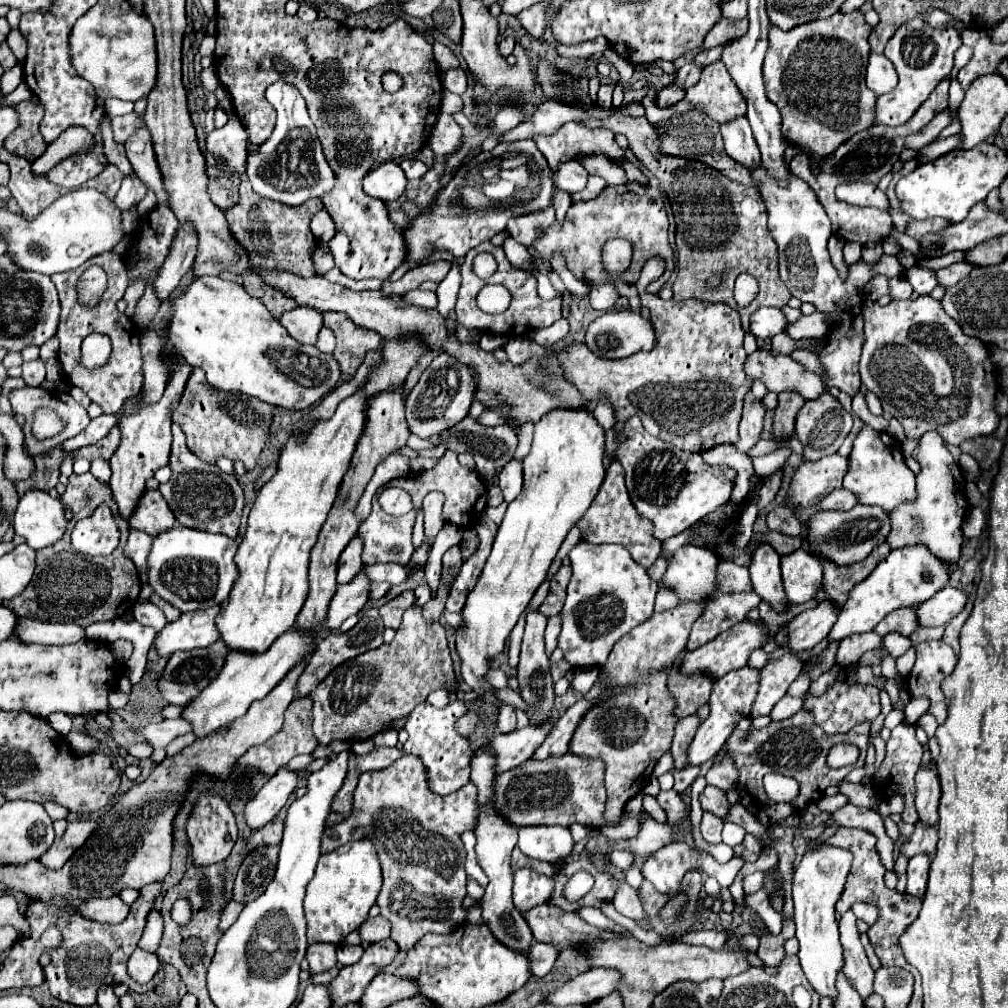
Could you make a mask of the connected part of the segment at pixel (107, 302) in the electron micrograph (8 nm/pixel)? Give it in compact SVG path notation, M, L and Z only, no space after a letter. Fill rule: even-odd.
M105 253L105 255L97 255L91 261L87 261L85 265L77 267L73 271L55 273L51 277L57 291L59 291L59 301L61 301L61 321L59 321L59 329L57 329L57 339L59 339L57 359L59 359L61 367L63 367L63 377L65 377L65 381L69 385L81 387L91 397L93 403L103 407L105 413L115 413L115 411L121 411L127 397L139 393L141 383L143 383L143 361L140 351L139 329L137 329L137 325L131 323L129 317L125 317L125 315L121 315L117 311L117 301L123 299L125 287L129 285L127 267L125 267L123 259L117 253ZM91 261L93 261L93 265L99 265L99 267L103 267L107 271L109 287L103 293L101 303L95 309L85 309L85 307L81 307L77 303L75 281L91 265ZM87 333L105 333L105 335L111 337L111 359L103 367L99 367L95 371L87 371L87 367L83 367L79 363L79 359L81 359L81 341L87 337Z

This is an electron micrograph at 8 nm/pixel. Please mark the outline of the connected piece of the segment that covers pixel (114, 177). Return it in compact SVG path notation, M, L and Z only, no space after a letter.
M107 163L105 171L99 173L95 179L91 179L91 187L105 193L109 199L115 199L115 195L119 191L119 185L121 185L121 179L123 179L123 173L115 165Z

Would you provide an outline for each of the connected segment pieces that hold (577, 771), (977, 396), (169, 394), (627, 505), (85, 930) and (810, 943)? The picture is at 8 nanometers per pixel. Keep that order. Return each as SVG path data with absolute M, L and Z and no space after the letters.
M575 753L563 757L551 757L545 761L529 759L511 771L497 777L495 809L503 813L517 827L525 825L561 825L571 827L573 823L589 829L611 827L603 823L603 811L607 803L607 791L603 783L603 759L583 759Z
M931 295L891 301L881 307L873 301L863 303L863 319L865 319L865 343L863 355L859 363L859 373L863 385L873 391L883 405L883 411L889 411L895 419L905 427L905 439L921 437L927 431L937 431L945 443L959 445L963 439L991 435L999 427L999 413L995 409L997 395L997 367L989 359L989 351L985 343L977 337L969 337L959 329L959 323L951 319L941 303Z
M185 361L177 363L179 367L173 367L173 375L167 383L167 389L159 403L153 403L149 407L141 407L139 411L131 411L123 415L119 429L121 429L121 445L111 457L111 481L109 487L113 491L113 499L119 505L121 517L127 521L131 519L131 511L135 511L135 501L139 501L139 495L145 491L147 479L155 475L155 471L169 463L169 449L171 449L171 413L175 411L181 393L185 389L185 381L191 373L191 367Z
M613 461L609 465L605 481L603 481L597 497L593 499L587 513L579 519L577 527L581 529L583 539L589 543L619 543L619 545L623 545L633 555L633 559L643 567L651 567L655 563L655 559L661 555L661 541L655 539L655 535L651 535L651 521L641 519L639 511L635 511L635 505L631 503L629 491L625 487L623 467L619 461Z
M159 883L143 887L139 899L131 905L129 917L123 923L119 923L119 925L95 923L91 919L81 917L79 913L75 915L75 911L59 911L53 905L45 905L45 903L37 903L37 901L31 903L27 907L27 911L25 911L25 917L27 917L29 925L31 925L31 937L39 939L41 933L47 927L51 927L51 925L55 925L61 931L61 935L63 935L63 945L57 951L49 953L51 961L49 961L49 965L43 967L45 981L49 985L51 995L61 999L61 1001L73 1003L77 1007L93 1007L97 991L101 987L107 987L107 985L127 983L131 987L131 991L137 991L137 993L151 991L153 985L139 987L129 977L127 959L137 949L137 943L139 943L143 927L145 927L147 913L153 909L153 901L155 901L155 897L159 893L161 893L161 885Z
M827 843L807 845L807 851L793 875L795 925L799 939L799 959L803 973L819 995L835 997L835 977L843 969L843 949L835 921L835 903L843 893L851 869L851 855L845 849Z

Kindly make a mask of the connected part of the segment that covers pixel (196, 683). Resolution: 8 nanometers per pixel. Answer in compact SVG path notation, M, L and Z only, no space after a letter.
M215 641L211 647L191 649L185 653L181 651L181 653L171 655L165 667L165 673L159 681L159 689L163 697L175 705L191 703L191 699L197 699L199 693L215 679L215 675L219 675L219 671L223 669L223 657L227 657L227 645L223 641Z

